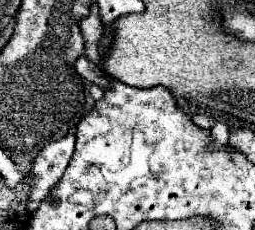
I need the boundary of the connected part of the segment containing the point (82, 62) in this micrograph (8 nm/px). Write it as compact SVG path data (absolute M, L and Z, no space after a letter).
M85 55L75 61L75 71L77 71L83 79L87 79L87 81L103 87L103 89L109 87L109 79L105 77L105 73L103 73L95 63L91 63Z

